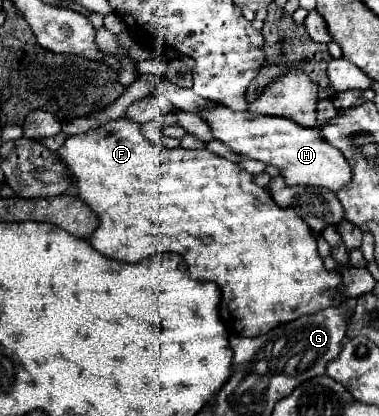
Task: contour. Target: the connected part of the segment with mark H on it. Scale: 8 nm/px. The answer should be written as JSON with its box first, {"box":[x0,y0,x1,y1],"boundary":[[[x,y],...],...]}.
{"box":[202,105,352,193],"boundary":[[[224,105],[216,107],[214,111],[206,111],[202,117],[212,127],[214,137],[222,143],[228,143],[232,151],[278,167],[286,185],[322,187],[332,193],[338,193],[338,189],[346,189],[346,185],[350,185],[352,173],[346,157],[310,127],[302,127],[286,117],[256,115],[248,111],[238,113]]]}

